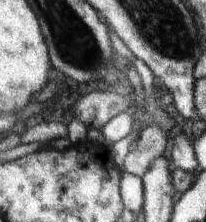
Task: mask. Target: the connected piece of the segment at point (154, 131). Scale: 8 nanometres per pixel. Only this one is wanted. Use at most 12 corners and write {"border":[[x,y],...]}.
{"border":[[153,122],[124,158],[125,172],[143,176],[162,156],[168,131]]}

